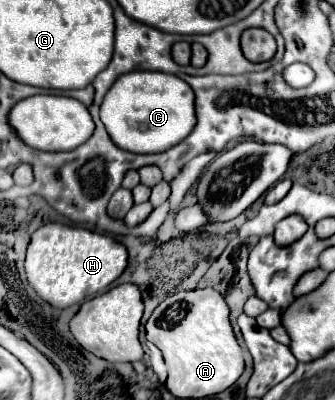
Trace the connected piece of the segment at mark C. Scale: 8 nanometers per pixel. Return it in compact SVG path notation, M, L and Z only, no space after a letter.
M129 72L125 76L119 76L109 92L105 94L101 108L99 108L99 118L105 124L105 130L109 132L109 138L113 144L117 144L121 150L129 150L135 154L157 154L173 148L179 144L195 126L195 94L187 82L173 74L165 72Z

